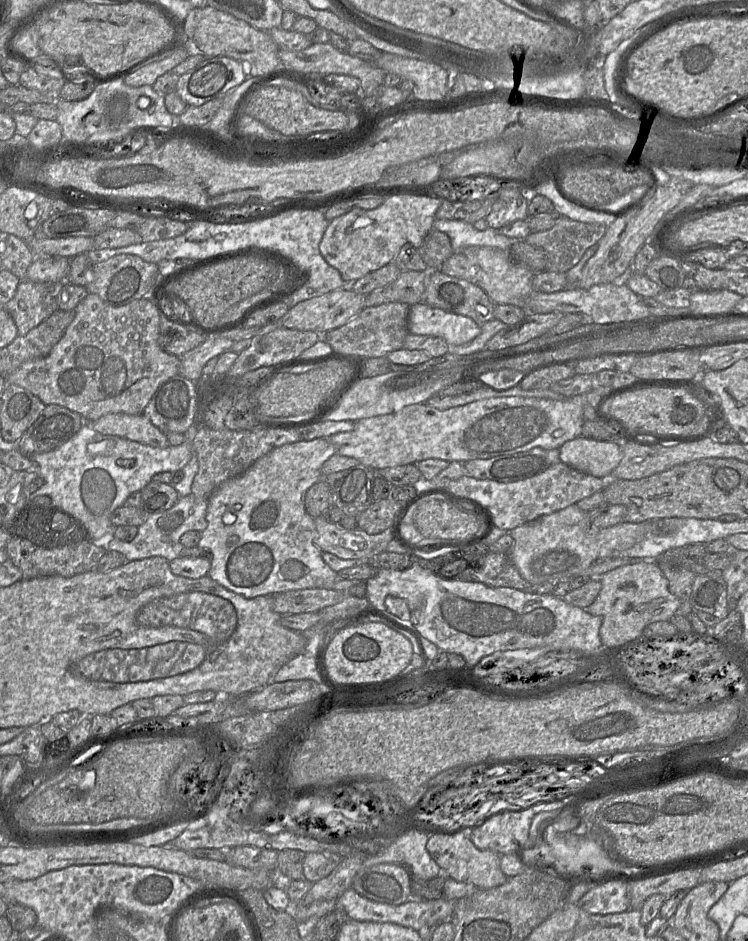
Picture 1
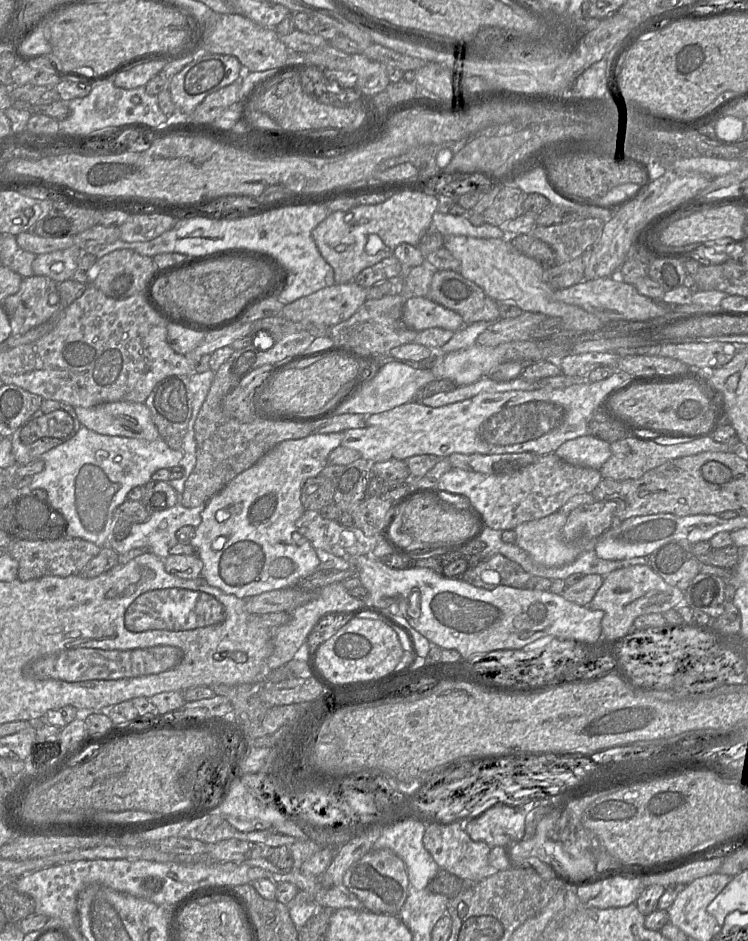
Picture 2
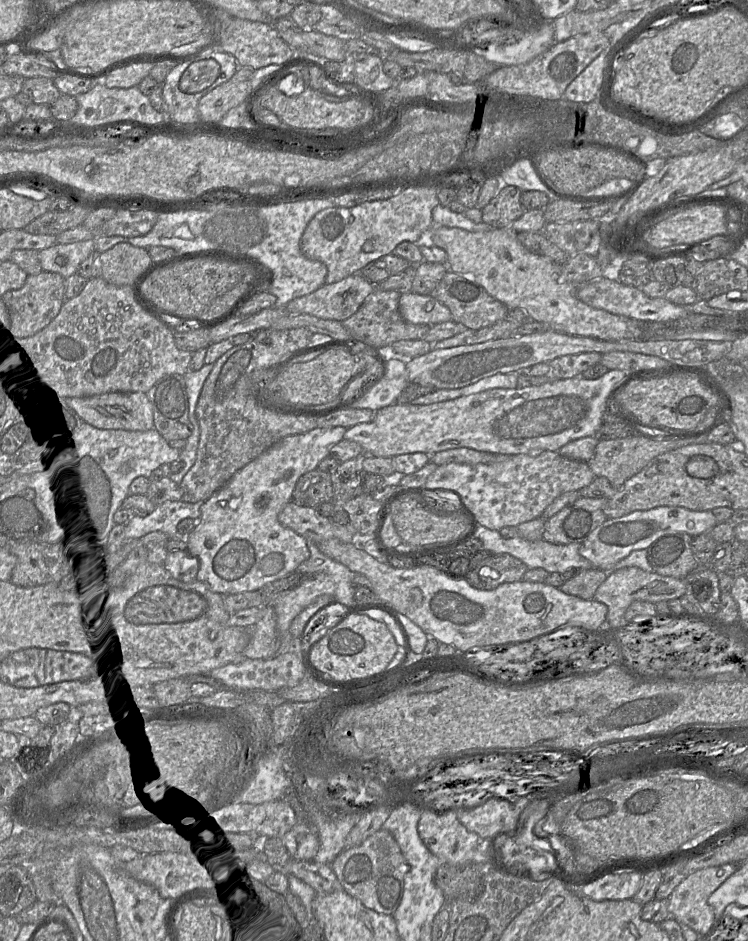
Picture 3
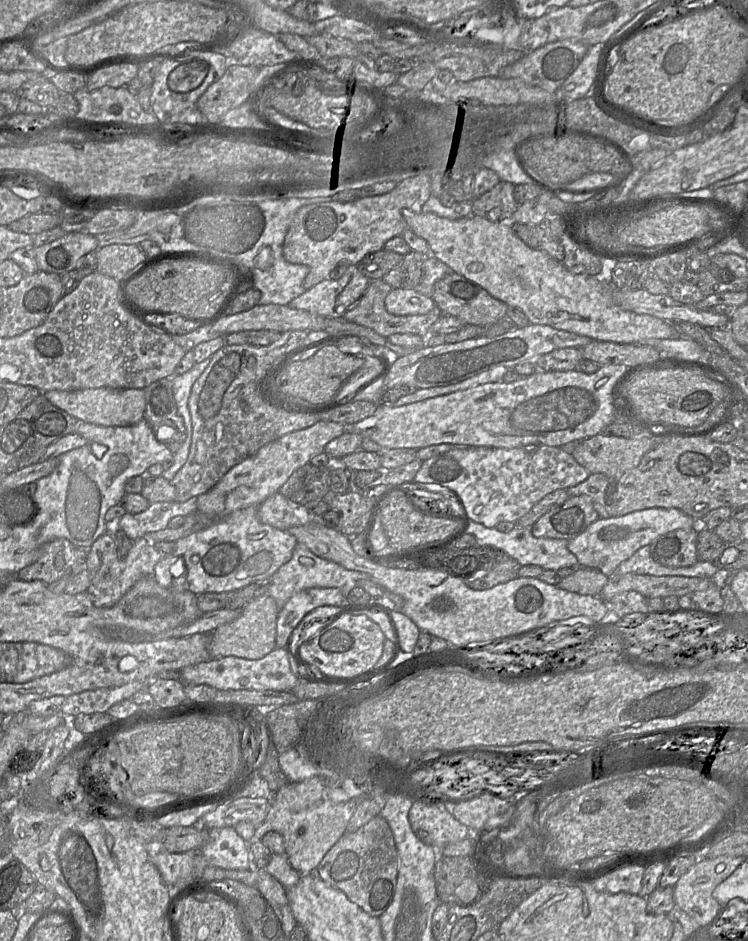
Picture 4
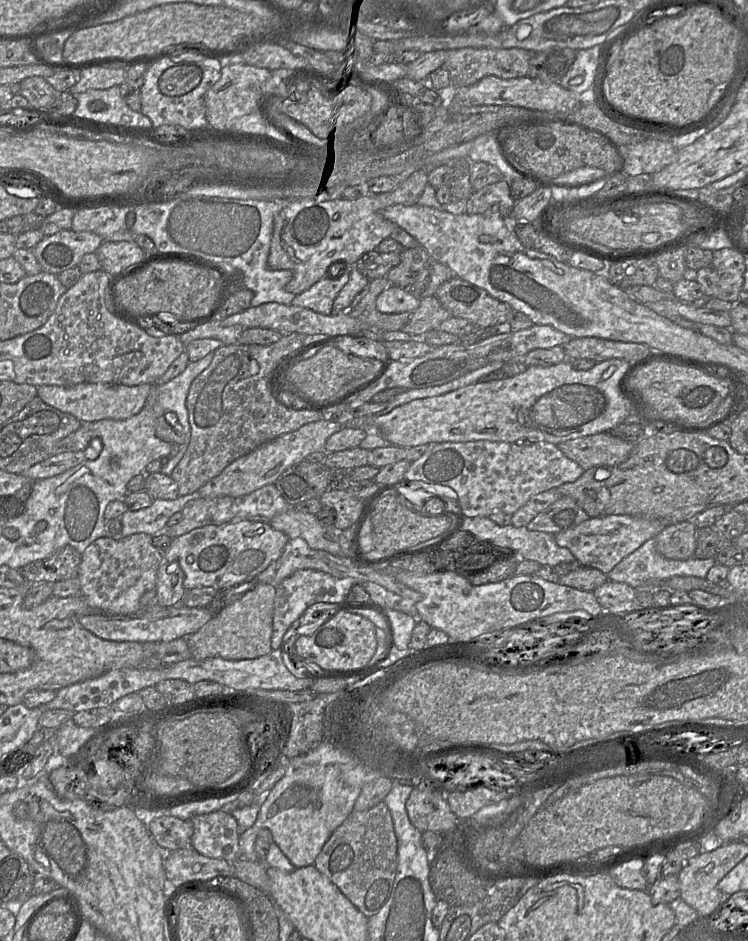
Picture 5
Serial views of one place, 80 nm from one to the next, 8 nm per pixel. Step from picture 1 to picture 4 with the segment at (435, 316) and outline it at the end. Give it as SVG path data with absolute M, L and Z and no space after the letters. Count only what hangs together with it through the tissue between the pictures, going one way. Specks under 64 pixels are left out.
M393 288L385 298L386 310L396 316L424 315L435 307L431 297L414 289Z

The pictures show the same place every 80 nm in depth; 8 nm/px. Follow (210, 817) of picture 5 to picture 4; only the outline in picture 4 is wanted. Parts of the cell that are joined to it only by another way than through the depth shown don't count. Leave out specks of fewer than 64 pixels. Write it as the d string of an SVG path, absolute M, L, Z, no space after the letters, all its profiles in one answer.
M234 827L212 828L208 831L209 841L200 848L208 866L232 870L258 868L252 866L249 845Z

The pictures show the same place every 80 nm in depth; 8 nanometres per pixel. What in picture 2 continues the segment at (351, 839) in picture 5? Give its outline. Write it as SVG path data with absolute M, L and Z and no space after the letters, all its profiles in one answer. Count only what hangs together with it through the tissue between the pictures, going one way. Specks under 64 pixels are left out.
M372 849L346 870L342 885L362 902L366 910L398 916L408 895L409 880L400 857L388 849Z

